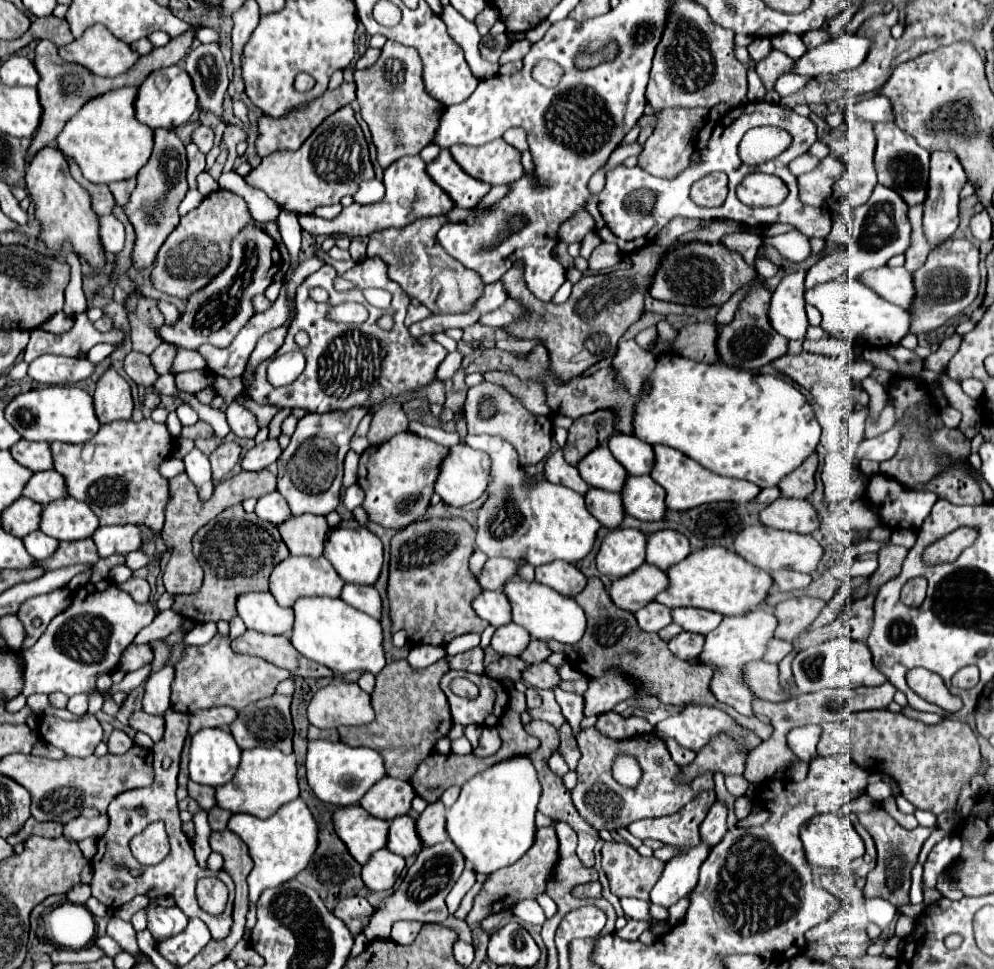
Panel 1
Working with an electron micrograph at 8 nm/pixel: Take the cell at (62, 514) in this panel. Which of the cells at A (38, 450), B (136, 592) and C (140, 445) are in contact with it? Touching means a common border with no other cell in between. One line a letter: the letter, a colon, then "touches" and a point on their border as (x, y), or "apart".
A: apart
B: apart
C: touches (87, 505)

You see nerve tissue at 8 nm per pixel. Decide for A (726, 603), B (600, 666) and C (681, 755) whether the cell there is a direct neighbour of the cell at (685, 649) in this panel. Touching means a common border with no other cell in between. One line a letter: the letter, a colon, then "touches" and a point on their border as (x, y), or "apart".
A: apart
B: touches (675, 655)
C: apart

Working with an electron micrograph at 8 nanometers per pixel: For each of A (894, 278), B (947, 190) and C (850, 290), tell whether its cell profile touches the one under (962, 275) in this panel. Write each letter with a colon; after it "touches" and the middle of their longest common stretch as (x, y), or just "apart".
A: touches (914, 292)
B: touches (941, 243)
C: touches (909, 321)

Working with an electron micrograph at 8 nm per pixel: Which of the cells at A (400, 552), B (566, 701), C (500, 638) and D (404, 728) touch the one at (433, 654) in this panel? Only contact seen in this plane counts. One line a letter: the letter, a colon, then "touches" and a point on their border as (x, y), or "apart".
A: touches (429, 645)
B: apart
C: apart
D: touches (422, 667)

